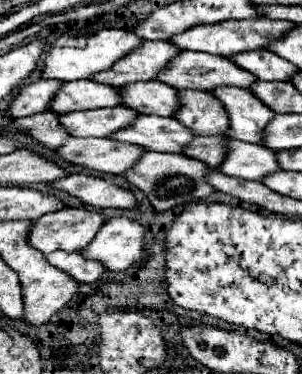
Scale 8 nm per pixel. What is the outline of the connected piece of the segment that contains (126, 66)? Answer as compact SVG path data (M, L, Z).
M145 42L141 50L129 54L129 58L121 58L121 62L105 70L105 74L95 74L93 80L109 82L113 86L125 86L139 80L155 80L177 54L181 54L181 48L173 42Z

